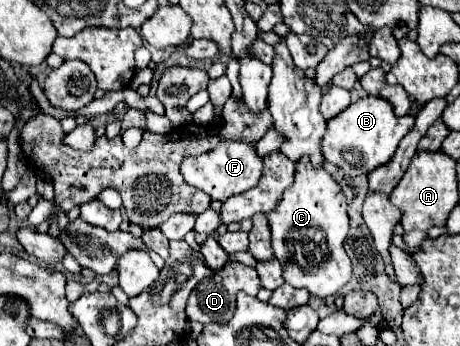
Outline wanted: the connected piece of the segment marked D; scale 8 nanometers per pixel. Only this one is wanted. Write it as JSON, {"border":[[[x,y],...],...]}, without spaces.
{"border":[[[229,261],[223,269],[219,269],[219,273],[213,273],[211,277],[203,279],[199,283],[199,287],[191,293],[191,297],[187,301],[187,307],[185,307],[187,317],[189,317],[189,321],[199,321],[203,325],[207,325],[207,323],[227,323],[227,321],[231,321],[231,317],[235,313],[235,295],[243,291],[255,297],[259,289],[261,289],[261,281],[259,281],[257,271],[253,267]]]}

